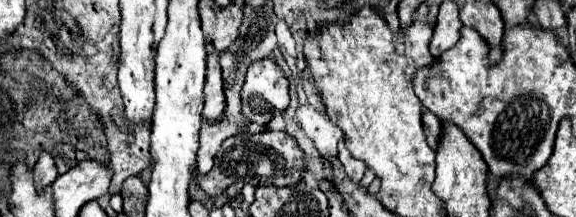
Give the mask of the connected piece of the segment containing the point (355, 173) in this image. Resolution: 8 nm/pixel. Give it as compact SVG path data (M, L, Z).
M341 139L341 141L339 141L339 161L341 161L341 165L345 167L345 173L347 173L353 181L361 181L363 171L365 171L365 165L363 165L363 161L355 159L355 157L347 151L345 141L347 141L347 139Z

